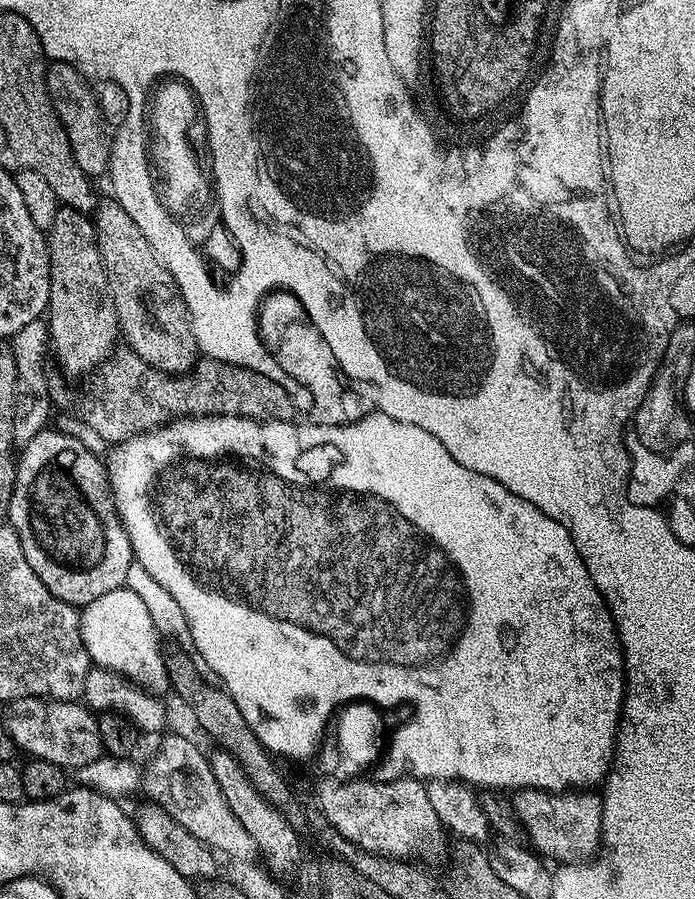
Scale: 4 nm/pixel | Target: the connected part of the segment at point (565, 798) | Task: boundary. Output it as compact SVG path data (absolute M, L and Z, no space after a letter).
M521 788L510 801L526 840L528 836L527 843L541 857L560 864L579 864L591 861L602 848L604 805L601 797L594 793L592 790L569 790L561 794L544 792L541 788Z

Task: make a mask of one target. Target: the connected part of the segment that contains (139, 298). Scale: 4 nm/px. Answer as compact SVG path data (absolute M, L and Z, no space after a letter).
M119 199L104 200L96 208L94 215L96 226L96 245L100 251L100 257L104 263L104 273L108 275L108 289L112 295L112 301L116 307L116 317L120 323L120 336L127 347L142 362L150 367L157 368L159 372L167 372L169 376L187 374L196 366L198 359L198 345L196 343L196 329L193 317L188 315L188 307L178 290L178 286L155 257L154 250L149 242L138 230L138 224L122 210Z

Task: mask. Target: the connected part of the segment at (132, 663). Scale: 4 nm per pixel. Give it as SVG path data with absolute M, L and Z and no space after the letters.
M130 588L111 591L85 605L80 615L80 633L95 667L117 672L153 694L169 691L168 671L164 665L166 656L160 646L162 636L144 601Z

